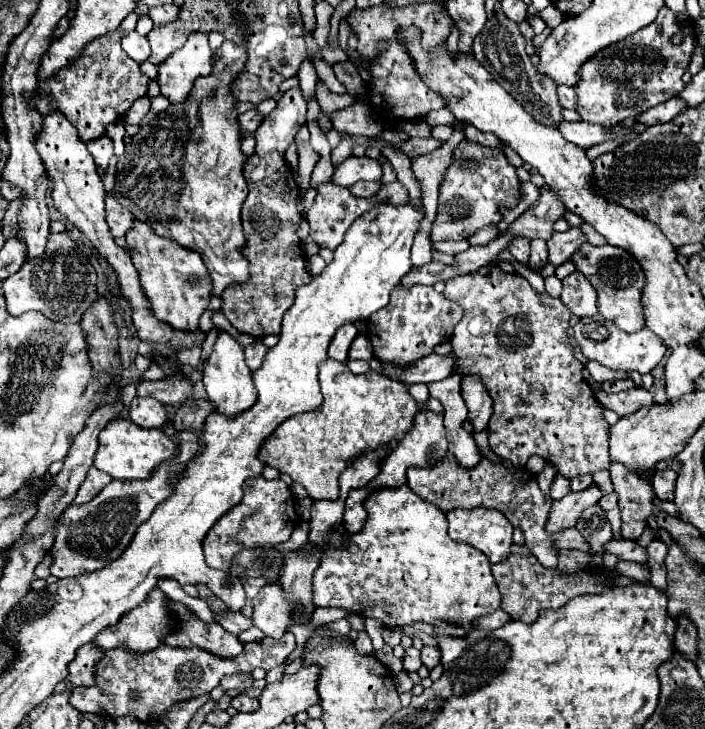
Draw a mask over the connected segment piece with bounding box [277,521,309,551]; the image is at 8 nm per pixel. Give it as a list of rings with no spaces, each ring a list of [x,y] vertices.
[[[300,521],[297,526],[295,526],[288,542],[278,544],[277,547],[285,551],[298,549],[306,543],[308,534],[309,521]]]

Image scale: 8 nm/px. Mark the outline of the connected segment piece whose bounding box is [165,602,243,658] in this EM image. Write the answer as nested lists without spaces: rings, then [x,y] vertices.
[[[169,602],[169,608],[173,608],[173,612],[177,612],[177,616],[181,616],[181,628],[177,628],[177,632],[173,632],[173,636],[167,636],[165,644],[201,646],[207,652],[223,656],[223,658],[233,658],[233,656],[241,654],[243,644],[239,642],[239,638],[233,636],[231,632],[227,632],[217,622],[205,624],[185,604]]]

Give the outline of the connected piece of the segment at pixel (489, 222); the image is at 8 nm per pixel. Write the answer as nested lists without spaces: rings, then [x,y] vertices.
[[[463,140],[453,150],[453,160],[475,160],[477,168],[457,168],[451,164],[445,172],[443,184],[439,188],[439,208],[437,218],[431,228],[431,240],[463,240],[473,236],[485,226],[495,226],[501,222],[503,212],[519,204],[519,178],[515,168],[507,162],[499,148],[481,146],[471,140]]]

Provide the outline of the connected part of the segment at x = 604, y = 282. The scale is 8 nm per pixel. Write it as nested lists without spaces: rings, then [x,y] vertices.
[[[585,242],[581,250],[573,254],[573,262],[577,270],[583,272],[583,276],[597,290],[597,308],[603,318],[615,322],[625,332],[637,332],[645,326],[645,308],[641,304],[641,288],[645,288],[645,274],[641,272],[641,264],[637,264],[633,256],[625,256],[625,250],[617,246],[593,246]]]

